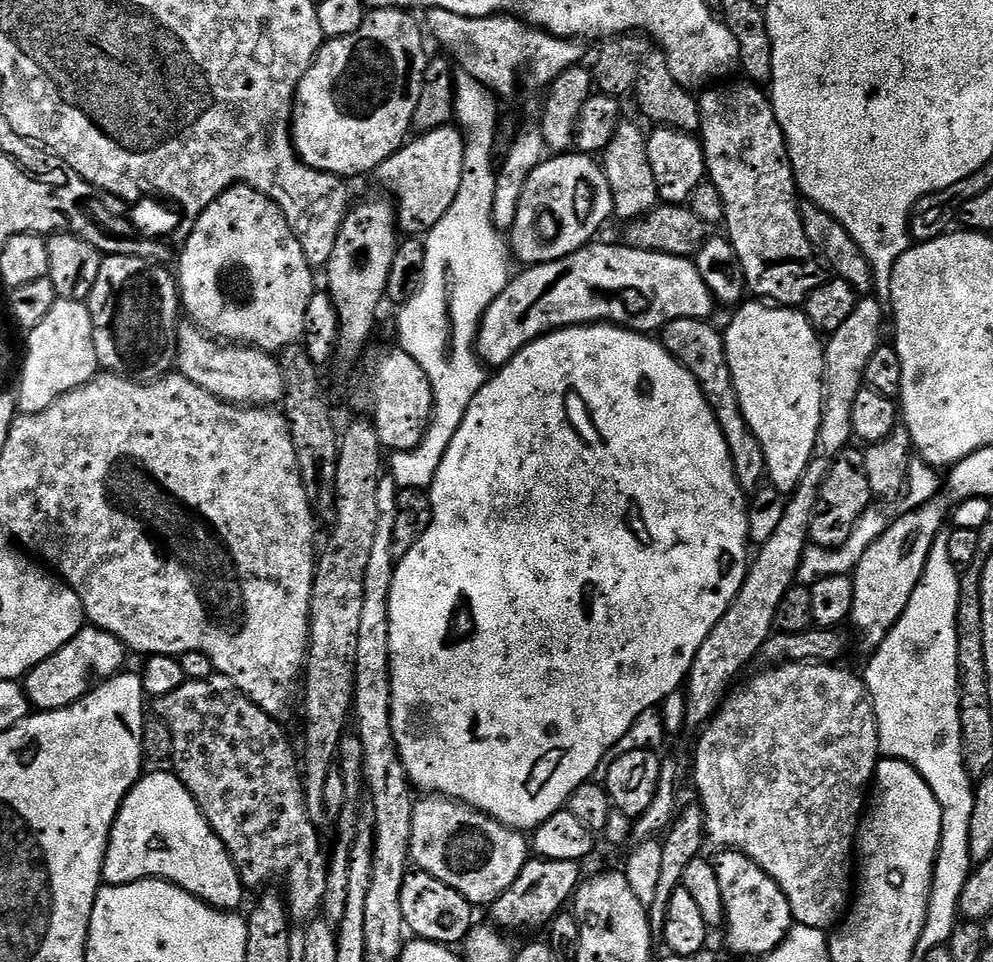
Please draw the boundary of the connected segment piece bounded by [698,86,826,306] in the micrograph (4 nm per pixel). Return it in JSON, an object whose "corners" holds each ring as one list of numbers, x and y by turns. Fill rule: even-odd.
{"corners":[[747,87,724,88,721,92,708,90,699,97,698,136,704,145,704,161,708,163,707,175,724,203,724,224,728,228,726,238,734,246,738,262,742,262,748,292,756,295,753,297,776,306,800,306,824,283,826,272,822,267,821,257,806,238,806,230,802,226,801,201,796,200,796,176,792,173,788,143,772,109,772,101,765,93,764,96,760,93,763,91,759,87]]}

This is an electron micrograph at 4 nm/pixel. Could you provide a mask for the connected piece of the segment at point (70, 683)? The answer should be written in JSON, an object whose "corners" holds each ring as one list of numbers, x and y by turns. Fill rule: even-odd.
{"corners":[[91,626,81,628,73,640,62,646,62,650,38,662,38,666,31,668,28,675,23,677,22,687,29,705,36,712,53,712,59,708,68,708,92,691,95,685,117,675,125,667,124,655,125,646,114,634]]}

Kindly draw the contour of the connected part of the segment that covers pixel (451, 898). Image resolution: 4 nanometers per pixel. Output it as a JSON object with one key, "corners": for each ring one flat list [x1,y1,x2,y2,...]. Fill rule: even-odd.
{"corners":[[419,870,409,871,402,886,402,914,407,931,415,937,433,940,435,944,459,945,474,927,474,906,458,890,438,882,430,874]]}

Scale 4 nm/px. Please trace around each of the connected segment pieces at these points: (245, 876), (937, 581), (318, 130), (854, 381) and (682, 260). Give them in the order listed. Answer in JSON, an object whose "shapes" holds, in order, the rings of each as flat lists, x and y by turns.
{"shapes":[[[196,680,193,684,192,681,184,683,178,690,163,697,162,716,172,735,171,767,194,798,206,822,223,842,236,864,245,889,281,884,289,917,293,921,311,922,321,915,328,865,325,849,320,849,317,825,308,817,304,805,304,786,297,753,296,756,292,753,283,730,276,725,273,717,243,692,232,686,227,687,219,688,216,684]],[[941,530,938,538,935,539,934,546,927,558,927,564,923,568,922,578,919,579,918,586,915,587,911,595,910,602,907,603,906,610,903,611,902,618,888,632,888,637,880,643,879,648,871,653,872,661,868,664,868,669,864,672,864,680,868,683,867,695,872,701,872,706,876,714,876,726,880,729,880,750,885,757,894,760,904,760,908,764,913,764,920,771,920,776,932,787,932,792,938,798,941,808,944,809,944,825,940,835,940,850,936,854,936,872,932,876,932,896,928,900,928,917,924,923,924,929,920,935,920,944,924,946,944,946,952,937,952,929,958,923,958,913,960,911,960,899,962,890,966,886,968,877,972,875,974,861,970,854,970,814,974,810,974,791,970,783,968,768,964,764,964,738,960,729,960,667,958,666,958,642,957,642,957,610,960,605,960,574,956,564,950,558,949,552,949,531]],[[377,8,369,11,364,17,362,26,354,34,346,34,346,38,325,39,324,45,320,48,320,53,316,55,316,60,306,70,302,82,296,91,296,102,292,110,292,126,290,135,292,145,296,147,296,153,300,155,300,160,306,166,310,166,319,172,328,172,332,176,349,178,348,176,364,176,367,172,375,170,379,164,387,165,395,152,403,148,410,136,412,119,414,118,414,106,418,106,418,98,422,95,422,82,424,81,424,71,428,68,430,53,424,49,425,33,421,25,416,25,416,20,411,11,403,8]],[[876,298,857,299,850,318,846,318,846,322,842,322,842,326,838,326,838,330,831,333,826,340,824,350,824,409,822,410,822,418,820,419,818,448,821,453,824,451,828,455,828,458,839,456,841,452,851,445,848,443,853,443,854,440,854,433,852,431,854,398,858,398,860,389,865,387,864,375,866,374,866,366,870,362,870,357,874,355,874,350,880,347,882,343,880,327,884,324,884,316,886,320,886,308,885,305,883,308,879,303,883,304]],[[620,242,600,243,590,243,561,260,525,267,521,276,513,275,509,279,502,294,498,294,498,298,494,298,492,305,484,311,480,331,476,334,476,355,489,369,503,368,525,346,533,344,540,336,558,331,559,328,610,324,618,328,628,328,631,332,656,334,671,320,708,320,711,317,712,308,714,309,712,295,706,282,702,282,702,274,698,274,695,263,689,257,647,252,629,248]]]}

